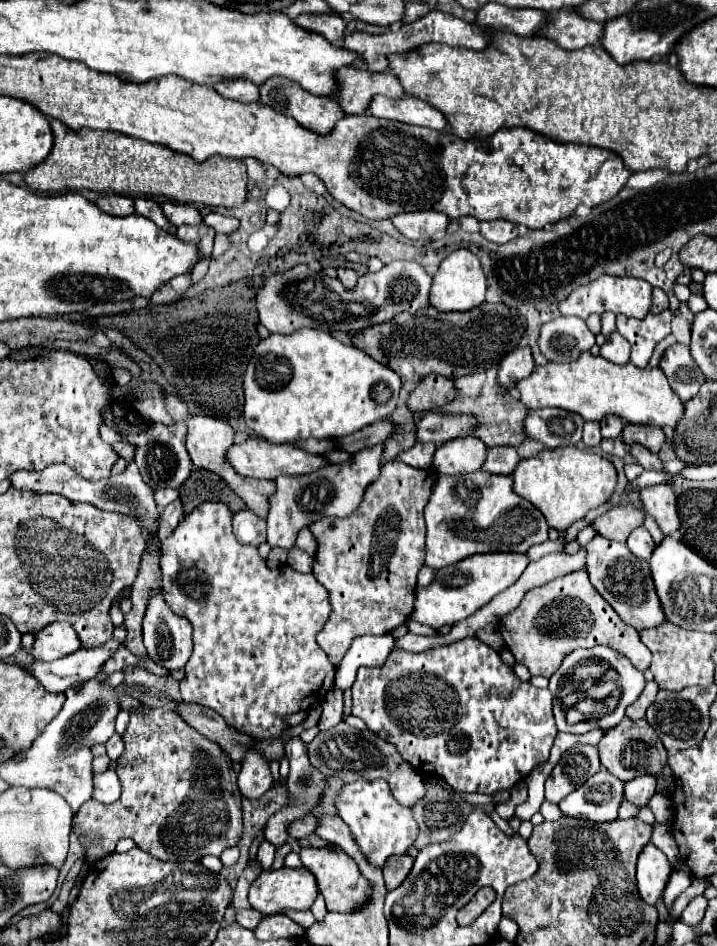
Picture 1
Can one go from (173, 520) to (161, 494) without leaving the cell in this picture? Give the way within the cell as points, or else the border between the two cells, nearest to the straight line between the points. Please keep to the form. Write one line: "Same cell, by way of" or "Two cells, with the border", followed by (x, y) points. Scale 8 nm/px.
Two cells, with the border (160, 509), (166, 507), (166, 505), (169, 505), (170, 503), (172, 503), (172, 501), (175, 501), (179, 498)

